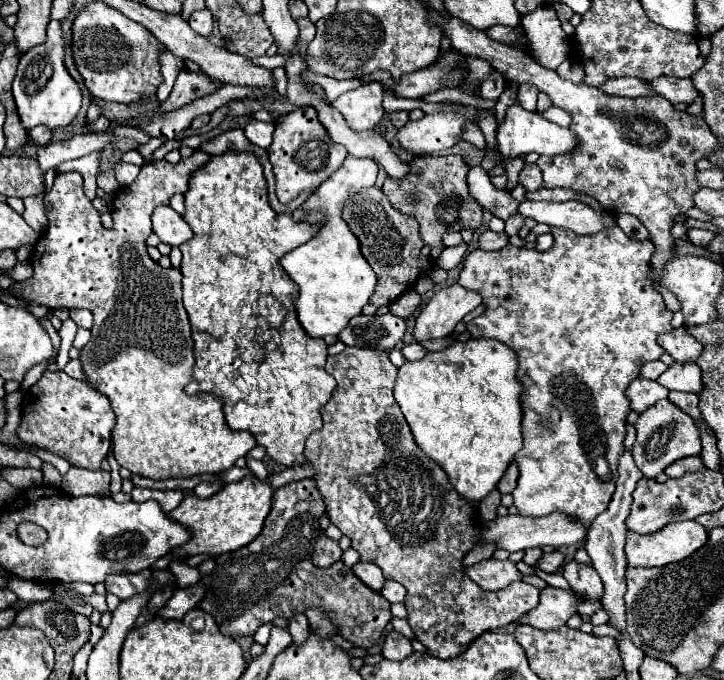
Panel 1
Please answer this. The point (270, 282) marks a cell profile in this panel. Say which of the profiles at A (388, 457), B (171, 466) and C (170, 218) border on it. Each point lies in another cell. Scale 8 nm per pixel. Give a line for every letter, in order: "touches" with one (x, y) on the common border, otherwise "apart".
A: touches (321, 408)
B: touches (216, 396)
C: touches (190, 228)

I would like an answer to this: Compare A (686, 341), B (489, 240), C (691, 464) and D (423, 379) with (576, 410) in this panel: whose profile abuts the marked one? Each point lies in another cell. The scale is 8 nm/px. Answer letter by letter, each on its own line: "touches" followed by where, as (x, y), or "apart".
A: touches (658, 341)
B: touches (493, 250)
C: apart
D: touches (518, 380)

